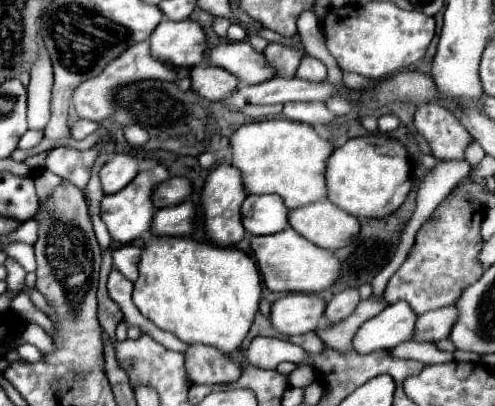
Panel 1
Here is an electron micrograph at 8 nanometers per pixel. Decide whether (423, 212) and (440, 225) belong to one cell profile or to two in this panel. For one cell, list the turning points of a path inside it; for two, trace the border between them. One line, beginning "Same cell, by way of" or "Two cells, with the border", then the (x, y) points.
Two cells, with the border (402, 265), (410, 254), (410, 249), (414, 246), (417, 232), (424, 223), (432, 219), (433, 212), (439, 207), (439, 204), (448, 199)

